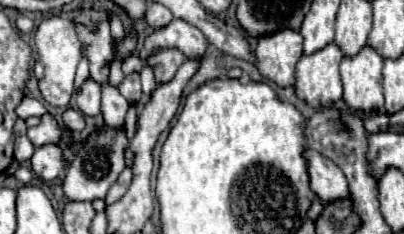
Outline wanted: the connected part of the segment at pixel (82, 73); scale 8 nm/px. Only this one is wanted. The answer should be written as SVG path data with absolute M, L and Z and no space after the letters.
M82 49L82 59L77 67L76 77L75 77L75 89L76 91L84 80L89 77L89 61L87 59L86 50Z

